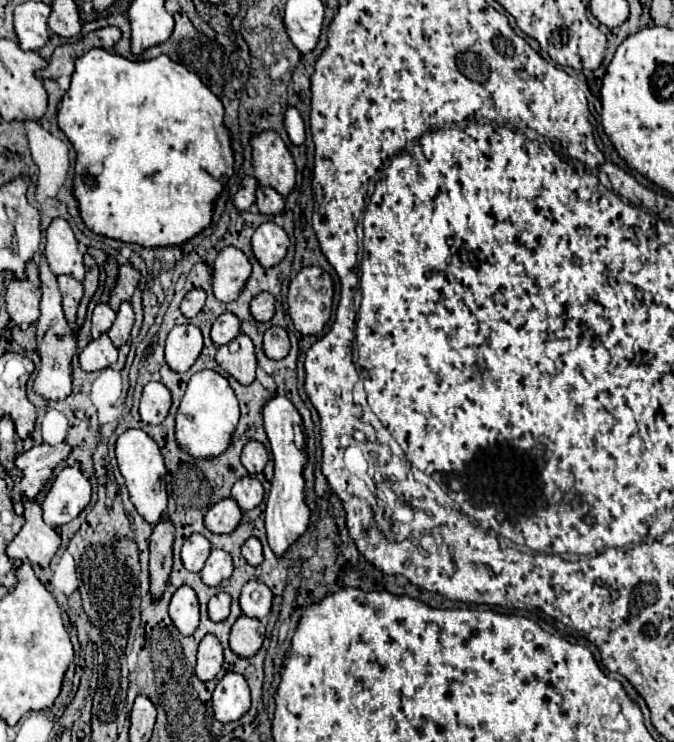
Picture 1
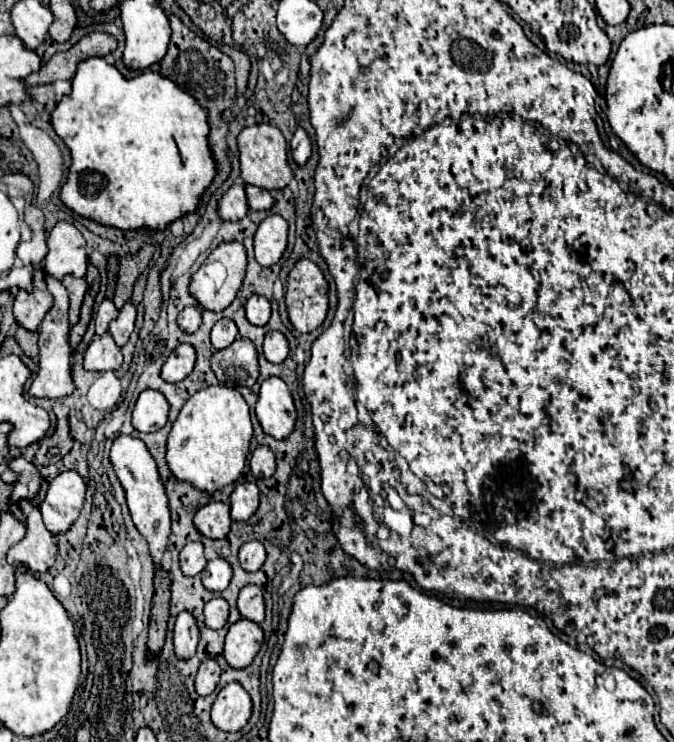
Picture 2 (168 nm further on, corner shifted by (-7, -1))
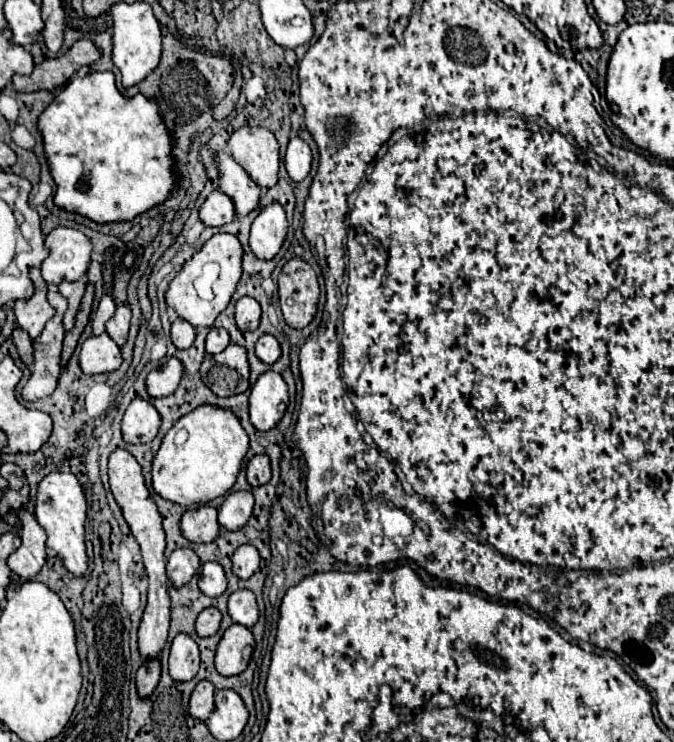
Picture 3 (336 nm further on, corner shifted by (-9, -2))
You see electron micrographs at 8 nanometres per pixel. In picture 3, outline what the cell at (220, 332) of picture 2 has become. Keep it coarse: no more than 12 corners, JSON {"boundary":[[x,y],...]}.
{"boundary":[[212,328],[206,352],[220,354],[230,344],[224,328]]}

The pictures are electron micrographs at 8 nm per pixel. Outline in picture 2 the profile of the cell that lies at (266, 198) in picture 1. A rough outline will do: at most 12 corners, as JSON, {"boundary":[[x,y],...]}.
{"boundary":[[246,185],[250,209],[266,211],[274,205],[274,197],[266,189]]}

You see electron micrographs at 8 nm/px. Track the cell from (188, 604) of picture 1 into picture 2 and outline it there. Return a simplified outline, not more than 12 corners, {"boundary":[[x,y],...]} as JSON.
{"boundary":[[184,611],[174,627],[174,653],[190,659],[198,647],[198,627]]}

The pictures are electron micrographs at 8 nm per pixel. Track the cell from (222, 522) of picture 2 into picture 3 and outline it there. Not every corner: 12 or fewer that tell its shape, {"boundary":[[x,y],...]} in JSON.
{"boundary":[[214,506],[188,510],[180,522],[190,542],[214,542],[220,534]]}

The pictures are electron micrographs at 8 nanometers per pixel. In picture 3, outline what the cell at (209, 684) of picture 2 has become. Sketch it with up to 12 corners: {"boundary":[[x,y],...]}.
{"boundary":[[196,684],[190,714],[206,720],[214,708],[214,684]]}

